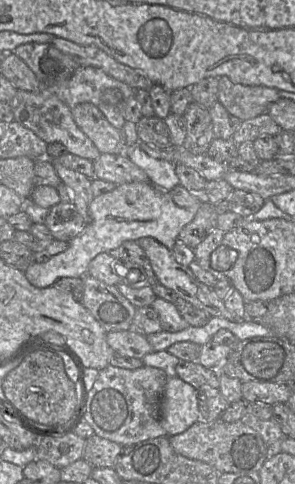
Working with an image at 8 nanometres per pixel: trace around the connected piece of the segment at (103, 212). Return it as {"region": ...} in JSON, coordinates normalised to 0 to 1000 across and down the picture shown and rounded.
{"region":[[[437,376],[315,409],[302,426],[302,459],[271,483],[231,500],[214,521],[146,543],[115,541],[85,560],[92,579],[119,593],[176,591],[220,572],[285,572],[302,543],[339,523],[373,523],[431,498],[512,490],[580,514],[614,475],[651,457],[661,432],[603,426],[569,395],[508,376]]]}

